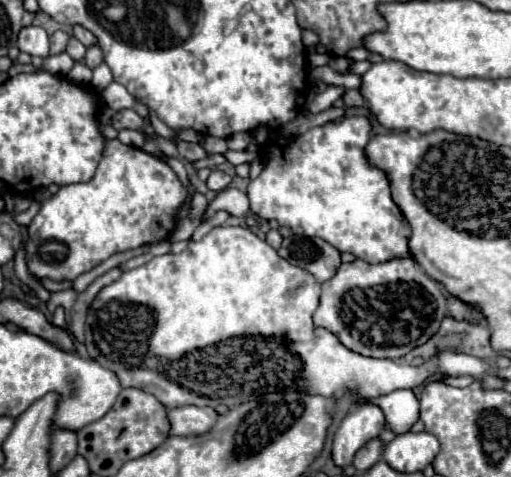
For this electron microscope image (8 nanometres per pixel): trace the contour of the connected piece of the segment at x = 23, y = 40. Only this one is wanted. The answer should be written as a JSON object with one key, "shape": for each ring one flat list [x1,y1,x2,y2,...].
{"shape":[[37,25,23,27,19,31,17,47,19,47,19,51,25,51,33,57,35,55,37,57,47,57,49,55,49,35,45,33,43,27,37,27]]}

